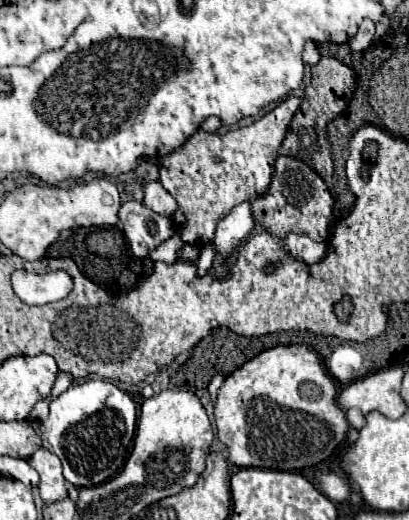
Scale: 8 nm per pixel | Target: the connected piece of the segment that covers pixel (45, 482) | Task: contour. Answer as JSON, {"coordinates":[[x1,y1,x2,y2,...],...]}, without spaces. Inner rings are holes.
{"coordinates":[[37,449,29,457,29,465,39,473,39,495,45,503,53,503,67,497,65,477,61,473,61,461,47,449]]}

